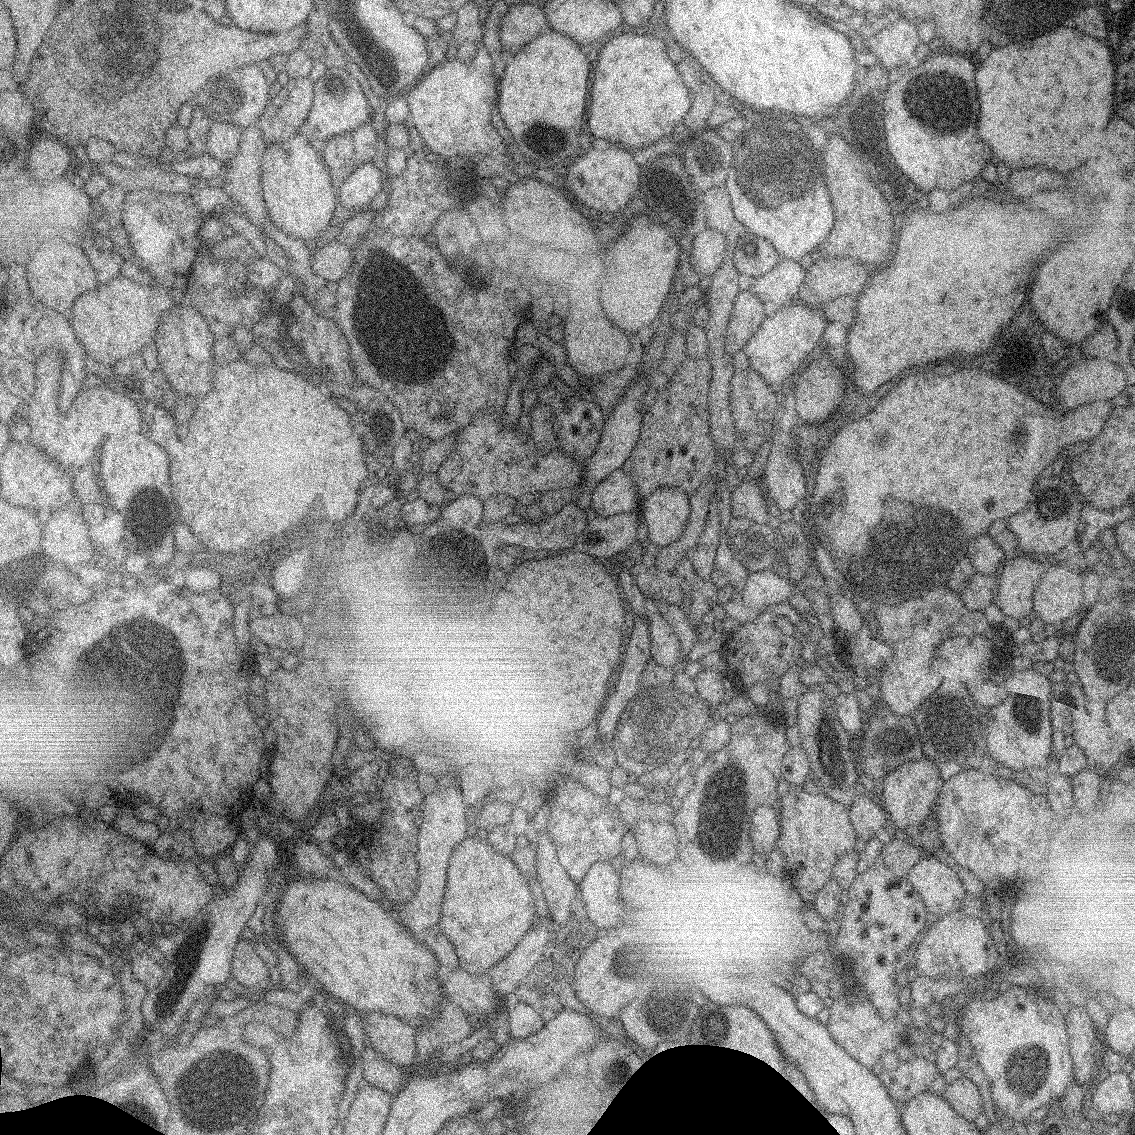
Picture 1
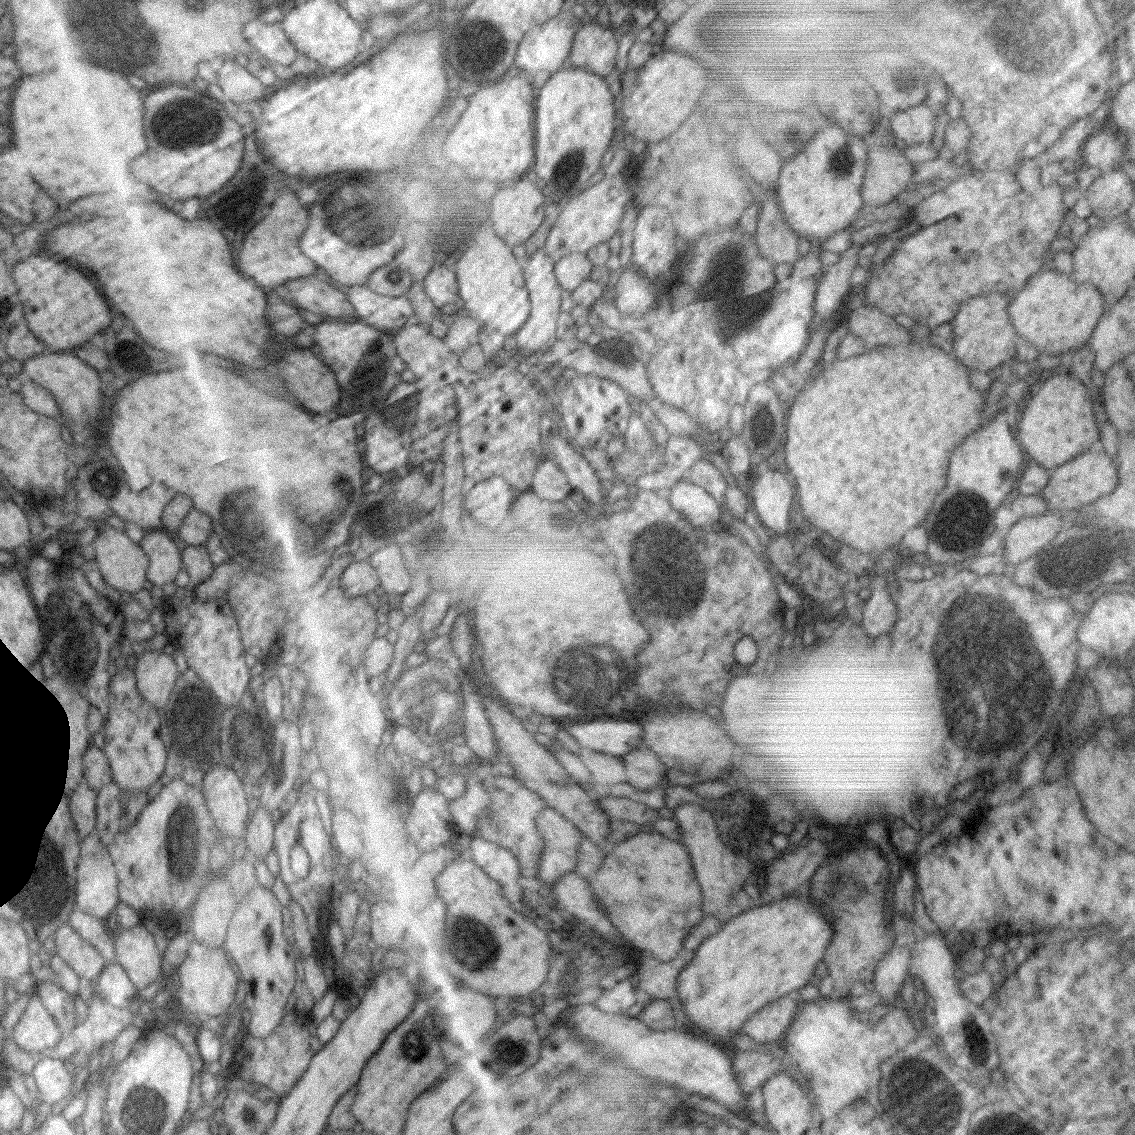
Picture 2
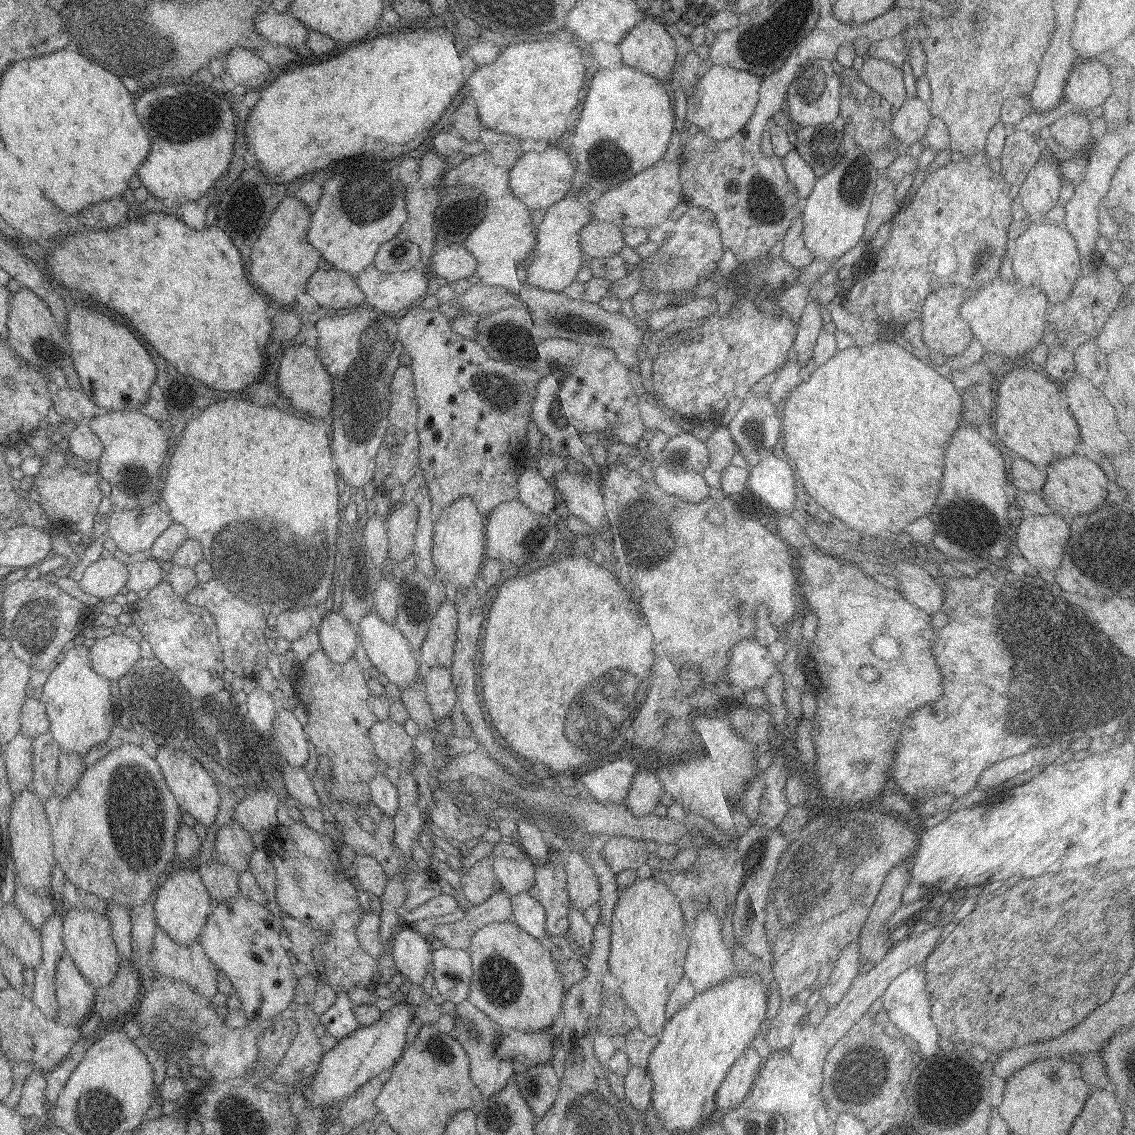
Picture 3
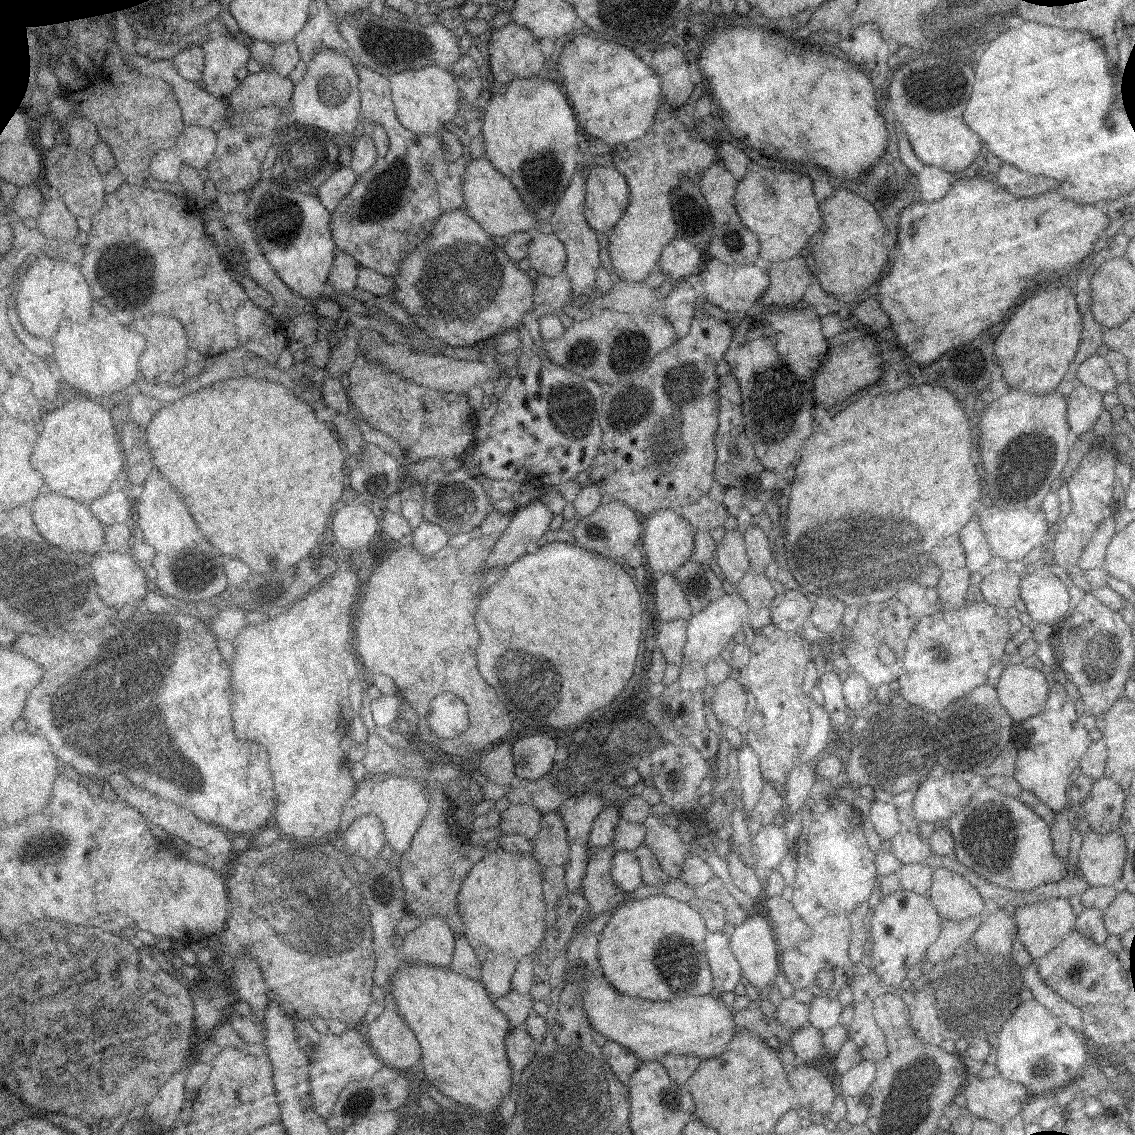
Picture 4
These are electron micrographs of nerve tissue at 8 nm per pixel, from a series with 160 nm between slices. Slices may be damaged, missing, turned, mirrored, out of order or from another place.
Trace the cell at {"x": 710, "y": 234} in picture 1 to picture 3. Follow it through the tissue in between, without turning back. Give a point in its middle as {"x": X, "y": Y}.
{"x": 454, "y": 264}

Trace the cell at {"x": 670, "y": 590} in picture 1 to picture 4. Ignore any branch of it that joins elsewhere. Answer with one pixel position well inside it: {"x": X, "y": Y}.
{"x": 671, "y": 604}

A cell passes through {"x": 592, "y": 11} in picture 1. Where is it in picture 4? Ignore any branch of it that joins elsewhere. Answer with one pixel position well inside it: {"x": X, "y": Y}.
{"x": 546, "y": 15}

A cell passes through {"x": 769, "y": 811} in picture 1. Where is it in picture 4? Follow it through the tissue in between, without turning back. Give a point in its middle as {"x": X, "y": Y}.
{"x": 769, "y": 847}

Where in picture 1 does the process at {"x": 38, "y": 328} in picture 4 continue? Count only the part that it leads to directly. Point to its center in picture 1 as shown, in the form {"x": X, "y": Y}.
{"x": 57, "y": 273}

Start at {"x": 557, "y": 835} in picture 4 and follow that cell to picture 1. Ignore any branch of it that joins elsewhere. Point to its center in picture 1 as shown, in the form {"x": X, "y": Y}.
{"x": 558, "y": 889}

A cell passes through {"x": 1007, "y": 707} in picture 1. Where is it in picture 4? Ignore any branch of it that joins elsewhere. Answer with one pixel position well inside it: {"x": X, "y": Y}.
{"x": 1051, "y": 741}

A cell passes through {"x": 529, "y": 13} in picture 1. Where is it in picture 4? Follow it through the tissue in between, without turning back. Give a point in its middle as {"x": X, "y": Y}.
{"x": 513, "y": 52}

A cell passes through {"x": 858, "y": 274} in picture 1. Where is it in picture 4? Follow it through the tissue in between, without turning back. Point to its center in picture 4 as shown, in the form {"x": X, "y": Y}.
{"x": 788, "y": 281}

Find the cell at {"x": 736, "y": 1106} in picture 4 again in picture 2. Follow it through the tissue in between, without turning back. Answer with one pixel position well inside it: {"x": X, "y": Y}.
{"x": 407, "y": 1065}

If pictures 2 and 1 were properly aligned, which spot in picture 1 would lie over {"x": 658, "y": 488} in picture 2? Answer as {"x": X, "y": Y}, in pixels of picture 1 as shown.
{"x": 497, "y": 506}

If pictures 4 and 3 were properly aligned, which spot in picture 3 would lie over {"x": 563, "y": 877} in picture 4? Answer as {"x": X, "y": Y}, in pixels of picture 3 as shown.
{"x": 586, "y": 912}

